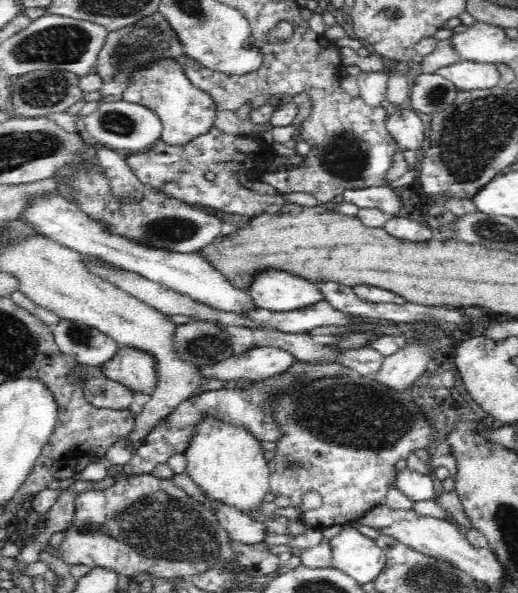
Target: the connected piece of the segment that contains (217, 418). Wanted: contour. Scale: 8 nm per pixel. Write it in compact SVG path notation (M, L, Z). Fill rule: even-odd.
M208 408L208 411L199 411L199 416L193 422L188 442L182 453L185 454L187 460L186 470L189 476L202 492L226 504L238 507L243 512L248 512L249 508L260 506L264 495L269 492L269 461L266 460L268 448L269 445L252 434L252 430L248 427L227 421L218 411Z

